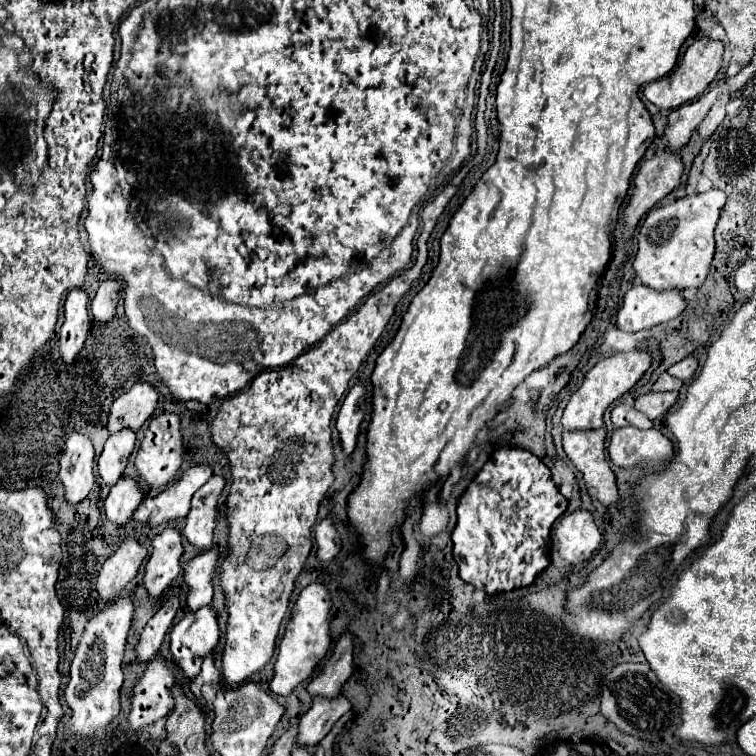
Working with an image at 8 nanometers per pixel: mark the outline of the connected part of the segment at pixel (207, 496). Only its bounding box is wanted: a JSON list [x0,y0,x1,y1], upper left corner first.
[183,474,225,550]

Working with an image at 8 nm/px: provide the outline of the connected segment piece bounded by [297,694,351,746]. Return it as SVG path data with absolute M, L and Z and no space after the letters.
M343 694L335 698L313 698L313 706L307 710L307 714L301 716L297 744L301 746L319 744L319 740L327 736L333 724L349 710L351 702Z

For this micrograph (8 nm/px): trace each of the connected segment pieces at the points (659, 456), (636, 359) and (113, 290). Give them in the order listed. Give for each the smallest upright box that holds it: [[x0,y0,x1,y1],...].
[[609,428,673,468],[561,350,653,430],[91,278,123,322]]

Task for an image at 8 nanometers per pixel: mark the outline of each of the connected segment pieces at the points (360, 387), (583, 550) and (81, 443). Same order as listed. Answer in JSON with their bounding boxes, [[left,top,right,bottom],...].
[[337,382,367,454],[555,510,601,564],[59,434,95,504]]

